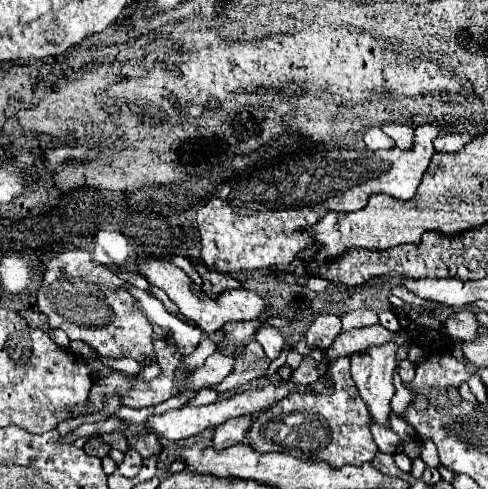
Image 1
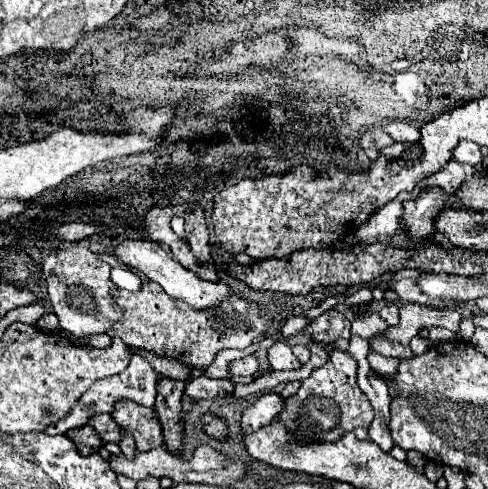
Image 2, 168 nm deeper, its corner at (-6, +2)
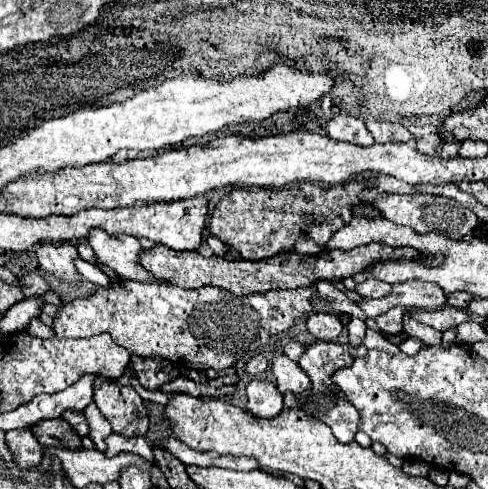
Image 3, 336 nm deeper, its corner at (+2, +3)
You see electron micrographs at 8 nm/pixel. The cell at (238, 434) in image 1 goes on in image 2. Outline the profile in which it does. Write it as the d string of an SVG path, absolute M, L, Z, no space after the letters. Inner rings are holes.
M266 391L254 405L250 405L242 415L242 433L254 433L264 425L270 425L280 411L284 409L284 399L274 393Z

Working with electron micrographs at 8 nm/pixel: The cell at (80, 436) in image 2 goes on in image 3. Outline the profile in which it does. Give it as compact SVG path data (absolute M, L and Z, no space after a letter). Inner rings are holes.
M54 418L54 420L42 420L40 424L32 426L34 436L38 438L40 446L44 448L68 448L68 450L80 450L82 440L72 432L70 424L64 418Z

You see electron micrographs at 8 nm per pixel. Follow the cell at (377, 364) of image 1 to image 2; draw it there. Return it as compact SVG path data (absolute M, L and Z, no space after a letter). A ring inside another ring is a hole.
M406 303L400 307L400 323L396 327L390 327L382 337L408 345L420 329L428 327L446 327L452 333L458 333L460 319L462 317L456 309L434 309L426 305Z

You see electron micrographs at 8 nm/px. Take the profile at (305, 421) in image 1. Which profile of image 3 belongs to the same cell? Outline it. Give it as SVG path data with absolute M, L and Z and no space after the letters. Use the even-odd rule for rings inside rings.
M316 342L312 344L304 356L300 358L300 368L308 374L312 388L308 392L302 392L298 396L298 400L306 400L304 406L312 408L314 416L324 416L324 424L328 424L334 432L334 436L338 438L338 442L352 442L356 432L358 432L358 410L352 408L352 404L348 404L344 392L340 392L336 388L336 384L332 384L332 376L338 368L348 368L352 366L354 358L350 356L348 348L344 344L336 344L336 342Z

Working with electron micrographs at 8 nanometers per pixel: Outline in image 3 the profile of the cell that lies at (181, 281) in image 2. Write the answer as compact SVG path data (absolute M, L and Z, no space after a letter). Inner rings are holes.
M94 230L88 234L88 244L94 248L98 260L122 278L162 284L150 272L144 272L144 268L140 268L140 252L144 248L136 236L108 236L102 230Z

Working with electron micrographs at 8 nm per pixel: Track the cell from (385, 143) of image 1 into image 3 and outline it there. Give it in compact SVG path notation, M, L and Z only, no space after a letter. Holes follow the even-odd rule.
M336 116L326 126L328 136L340 142L352 142L356 146L372 146L372 134L368 132L366 124L352 116Z

